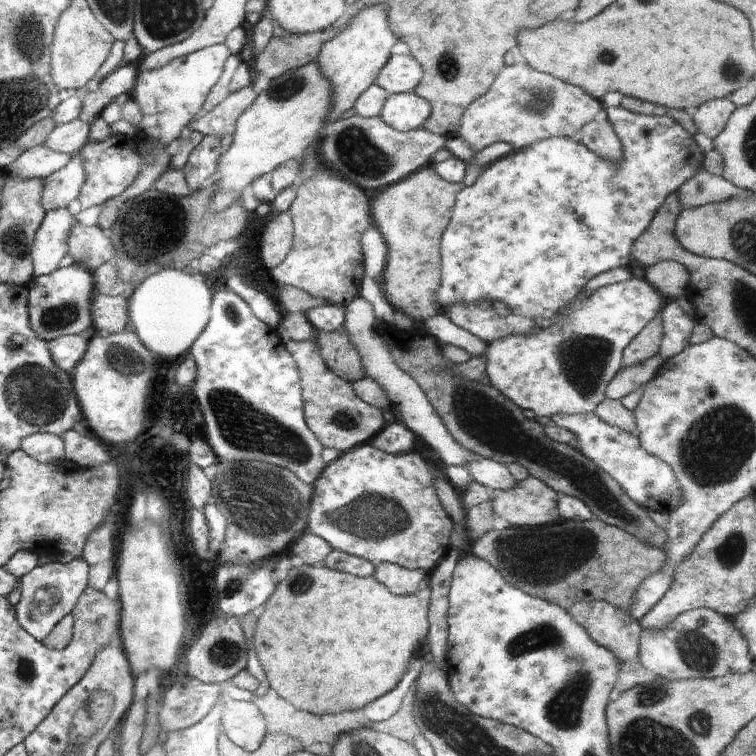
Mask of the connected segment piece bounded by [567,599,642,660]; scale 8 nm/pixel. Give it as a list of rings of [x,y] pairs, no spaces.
[[[579,601],[567,609],[567,614],[589,635],[599,646],[608,648],[619,660],[628,660],[639,656],[638,640],[642,627],[628,613],[607,604],[605,601]]]

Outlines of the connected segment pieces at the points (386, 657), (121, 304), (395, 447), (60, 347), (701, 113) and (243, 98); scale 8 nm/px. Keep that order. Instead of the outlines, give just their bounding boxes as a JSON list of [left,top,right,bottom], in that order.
[[254,564,431,716],[91,293,128,334],[368,422,414,454],[48,330,94,376],[692,100,735,139],[187,84,257,139]]

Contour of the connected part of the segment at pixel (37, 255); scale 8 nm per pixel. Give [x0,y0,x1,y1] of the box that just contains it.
[30,207,77,276]

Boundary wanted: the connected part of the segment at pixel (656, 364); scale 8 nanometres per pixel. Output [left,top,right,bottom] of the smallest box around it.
[605,354,663,400]

